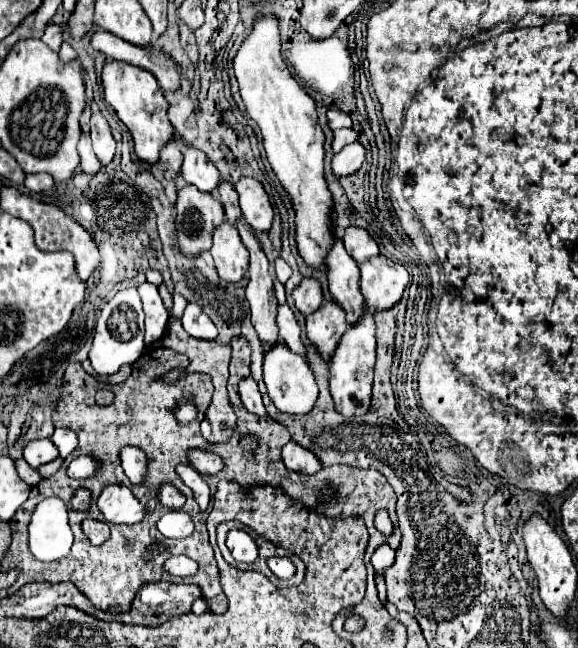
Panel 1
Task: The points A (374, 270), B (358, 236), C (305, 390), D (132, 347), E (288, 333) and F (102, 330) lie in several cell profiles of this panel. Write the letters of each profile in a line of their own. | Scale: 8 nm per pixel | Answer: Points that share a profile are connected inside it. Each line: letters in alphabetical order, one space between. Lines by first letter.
A
B
C
D F
E

